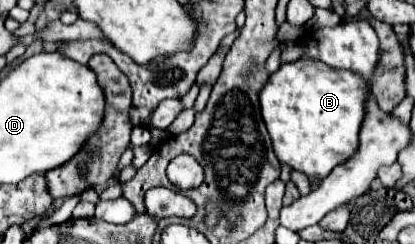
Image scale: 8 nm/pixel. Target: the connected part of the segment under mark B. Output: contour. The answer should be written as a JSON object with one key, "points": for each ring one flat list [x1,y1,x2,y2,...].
{"points":[[311,58,281,64,259,94,261,114,279,162,303,172,315,188,337,164,353,156,367,94,367,84,357,72,337,70]]}

